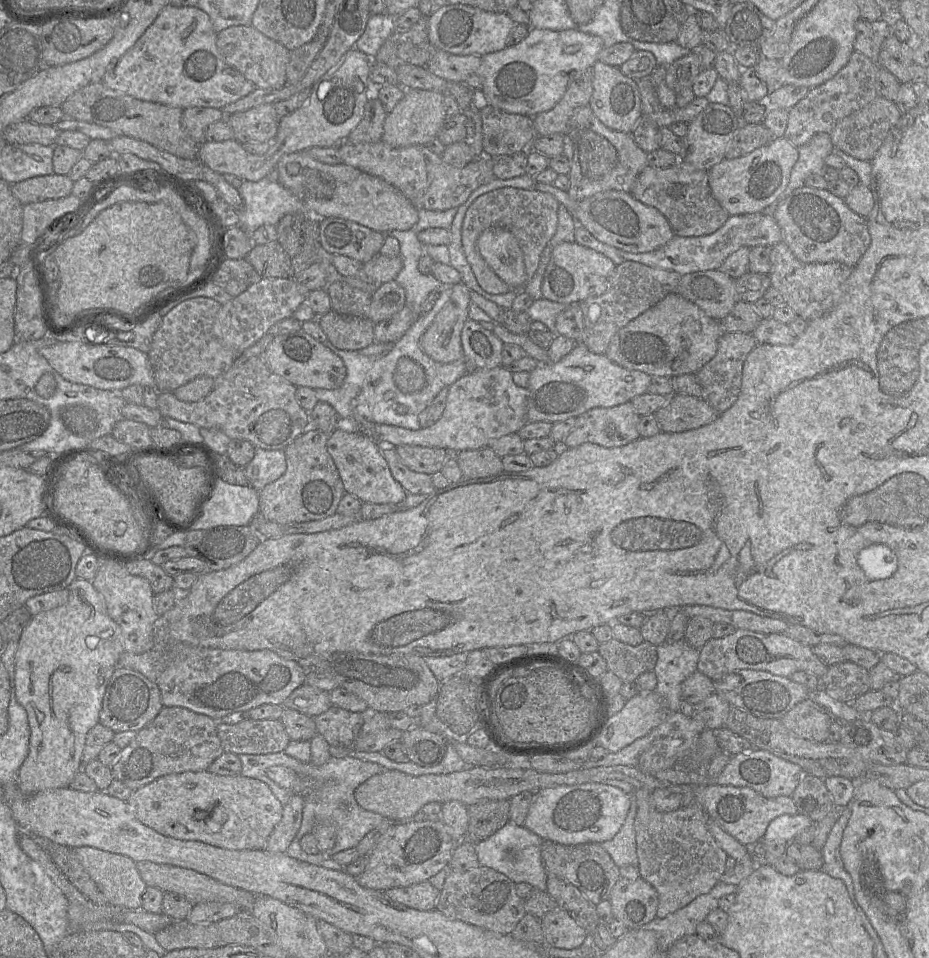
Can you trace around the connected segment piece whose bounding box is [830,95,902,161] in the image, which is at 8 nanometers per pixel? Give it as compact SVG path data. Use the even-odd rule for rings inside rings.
M878 95L873 101L841 119L830 132L833 147L863 161L871 161L889 131L898 123L901 113L893 101Z

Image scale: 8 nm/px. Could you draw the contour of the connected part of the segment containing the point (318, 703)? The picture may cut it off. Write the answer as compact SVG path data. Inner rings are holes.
M303 683L286 698L282 706L314 718L327 711L332 703L329 692Z

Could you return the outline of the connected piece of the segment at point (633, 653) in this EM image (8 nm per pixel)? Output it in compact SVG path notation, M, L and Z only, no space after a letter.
M612 638L607 642L600 643L597 651L606 661L608 670L623 682L634 682L642 673L654 671L657 663L657 646L645 640L638 645L632 646Z

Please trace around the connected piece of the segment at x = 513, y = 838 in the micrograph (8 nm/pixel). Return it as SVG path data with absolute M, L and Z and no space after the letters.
M508 821L488 838L474 843L474 849L480 866L504 874L515 884L528 883L537 890L546 891L547 872L541 856L542 842L543 839L534 832Z

